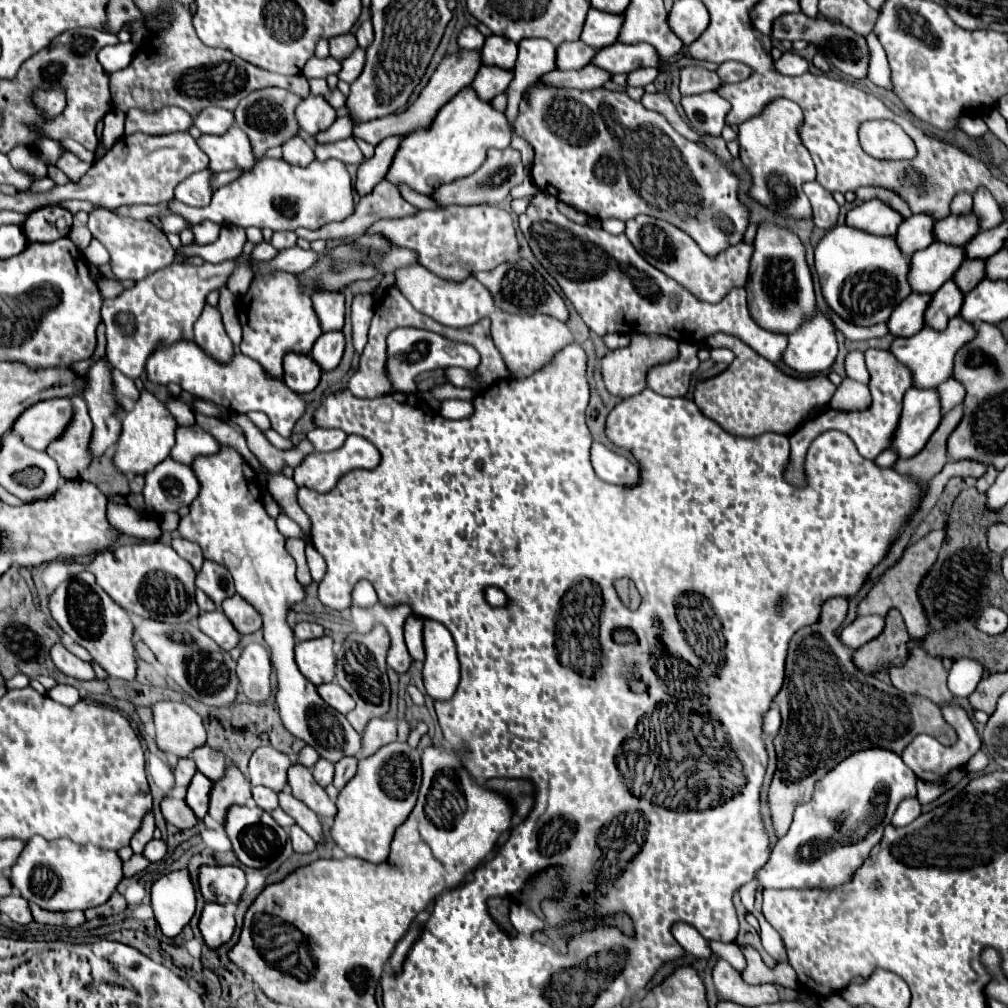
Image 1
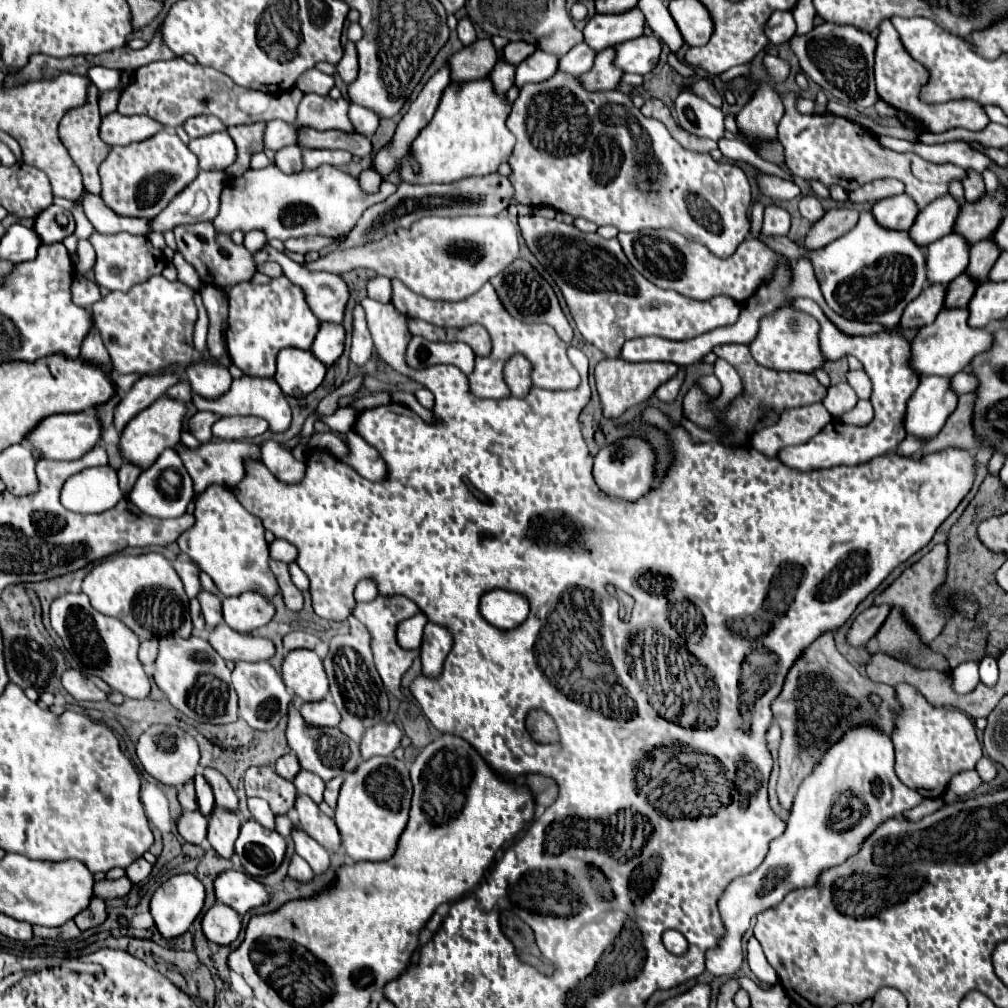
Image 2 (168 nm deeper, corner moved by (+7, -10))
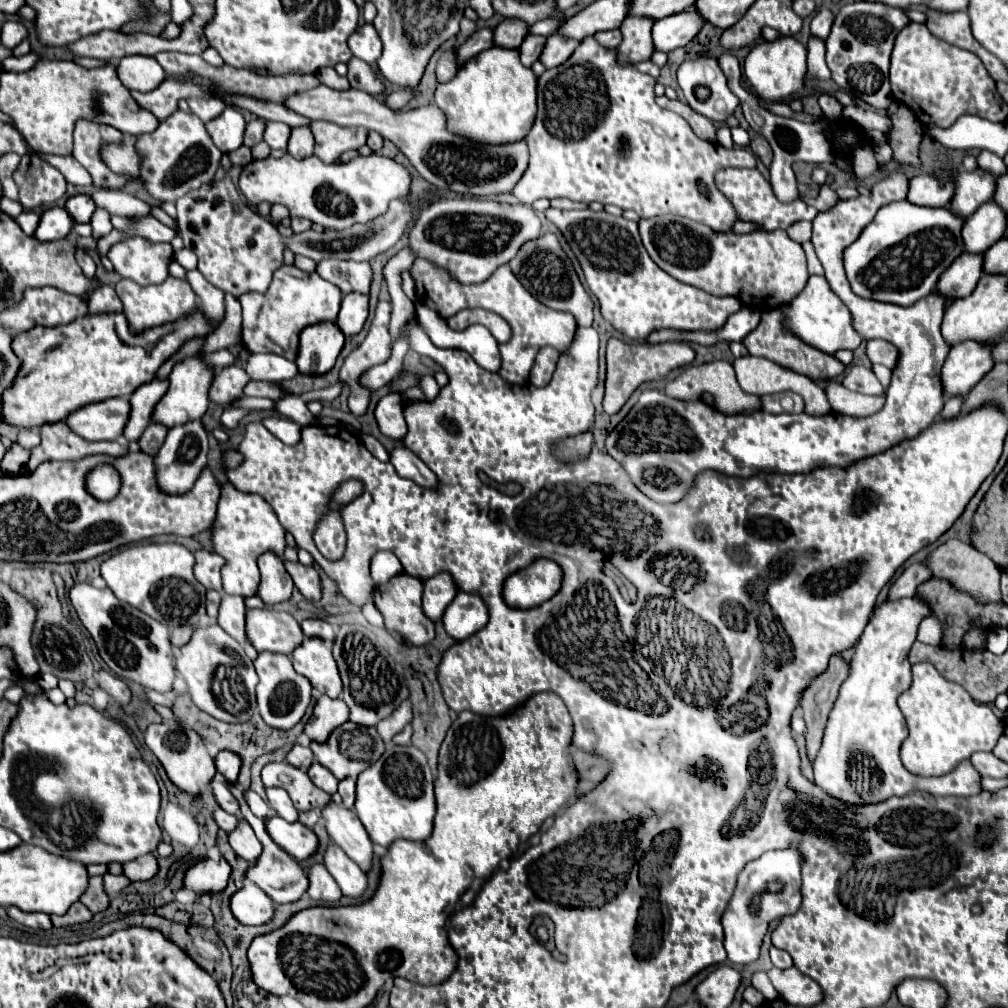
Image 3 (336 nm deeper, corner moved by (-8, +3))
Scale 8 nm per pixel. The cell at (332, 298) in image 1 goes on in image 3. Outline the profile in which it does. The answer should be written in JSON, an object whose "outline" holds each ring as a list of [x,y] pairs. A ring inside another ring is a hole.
{"outline":[[[322,260],[316,268],[316,272],[324,278],[336,284],[342,294],[348,292],[362,292],[368,294],[370,280],[372,280],[372,268],[370,262],[346,262],[346,260]]]}

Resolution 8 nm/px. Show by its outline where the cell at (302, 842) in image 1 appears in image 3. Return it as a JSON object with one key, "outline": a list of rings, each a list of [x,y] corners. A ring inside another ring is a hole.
{"outline":[[[314,864],[308,870],[308,878],[310,878],[308,896],[312,900],[322,900],[322,902],[336,902],[336,900],[340,900],[340,896],[342,896],[340,888],[338,888],[338,884],[332,880],[330,872],[322,864]]]}

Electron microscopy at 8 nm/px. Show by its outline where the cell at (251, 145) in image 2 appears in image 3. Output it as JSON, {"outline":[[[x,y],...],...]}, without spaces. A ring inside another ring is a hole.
{"outline":[[[252,120],[252,122],[246,126],[244,144],[246,144],[246,146],[254,146],[256,142],[262,140],[262,134],[264,134],[264,120]]]}

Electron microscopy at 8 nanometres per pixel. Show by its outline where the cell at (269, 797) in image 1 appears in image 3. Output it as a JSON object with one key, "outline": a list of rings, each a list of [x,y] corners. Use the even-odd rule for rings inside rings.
{"outline":[[[266,788],[266,794],[268,794],[270,806],[276,810],[276,814],[280,818],[284,818],[286,822],[298,822],[298,810],[294,808],[294,804],[292,804],[286,790],[282,790],[282,788]]]}

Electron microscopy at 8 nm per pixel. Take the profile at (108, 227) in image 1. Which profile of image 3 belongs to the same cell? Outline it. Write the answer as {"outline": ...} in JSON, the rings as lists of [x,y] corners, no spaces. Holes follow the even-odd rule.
{"outline":[[[120,240],[110,246],[108,260],[122,278],[130,278],[140,286],[150,286],[168,278],[168,264],[174,260],[174,254],[170,244]]]}

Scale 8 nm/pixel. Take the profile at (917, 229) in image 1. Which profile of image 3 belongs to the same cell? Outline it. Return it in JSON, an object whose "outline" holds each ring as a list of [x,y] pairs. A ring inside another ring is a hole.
{"outline":[[[976,168],[974,172],[958,172],[956,176],[956,194],[952,198],[950,210],[958,212],[958,216],[968,218],[972,212],[976,212],[976,208],[980,208],[980,204],[992,200],[996,190],[996,176]]]}

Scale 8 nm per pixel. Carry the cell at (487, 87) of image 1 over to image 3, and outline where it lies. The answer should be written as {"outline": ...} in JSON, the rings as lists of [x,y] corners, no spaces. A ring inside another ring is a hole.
{"outline":[[[528,34],[526,36],[524,44],[520,46],[522,60],[524,60],[526,66],[532,66],[540,58],[540,54],[544,50],[544,44],[546,44],[546,38],[544,36],[534,36],[534,34]]]}

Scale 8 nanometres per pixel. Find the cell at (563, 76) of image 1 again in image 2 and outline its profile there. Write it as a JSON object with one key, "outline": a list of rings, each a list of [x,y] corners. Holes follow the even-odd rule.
{"outline":[[[605,49],[605,53],[597,53],[595,65],[589,73],[583,73],[579,77],[579,83],[587,91],[611,91],[617,87],[619,79],[619,69],[613,69],[613,49]]]}

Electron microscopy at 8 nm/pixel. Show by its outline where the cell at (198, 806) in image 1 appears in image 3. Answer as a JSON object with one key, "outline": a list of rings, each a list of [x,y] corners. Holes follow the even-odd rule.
{"outline":[[[230,750],[218,752],[218,756],[216,756],[216,768],[224,774],[224,778],[228,782],[236,782],[240,766],[242,766],[242,760],[240,760],[240,756],[236,752],[230,752]]]}

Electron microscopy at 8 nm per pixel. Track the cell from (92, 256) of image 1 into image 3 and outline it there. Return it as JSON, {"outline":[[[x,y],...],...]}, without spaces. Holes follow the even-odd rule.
{"outline":[[[98,208],[98,210],[94,212],[90,224],[92,224],[92,228],[94,228],[94,234],[92,234],[94,238],[102,238],[102,236],[106,236],[106,234],[112,232],[110,214],[108,214],[106,210],[102,210],[102,208]]]}

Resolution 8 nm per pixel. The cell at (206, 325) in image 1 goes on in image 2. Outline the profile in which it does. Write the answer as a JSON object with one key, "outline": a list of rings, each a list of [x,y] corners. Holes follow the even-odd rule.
{"outline":[[[197,353],[195,359],[187,365],[185,375],[191,383],[191,389],[201,393],[201,397],[219,397],[233,381],[229,369],[207,353]]]}

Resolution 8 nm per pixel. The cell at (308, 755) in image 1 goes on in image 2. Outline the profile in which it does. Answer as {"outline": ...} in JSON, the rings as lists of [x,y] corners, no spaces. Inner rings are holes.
{"outline":[[[287,753],[285,757],[281,757],[281,759],[277,761],[275,771],[277,771],[281,777],[293,781],[293,777],[301,771],[301,765],[299,765],[299,761],[297,761],[297,757],[295,757],[293,753]]]}

